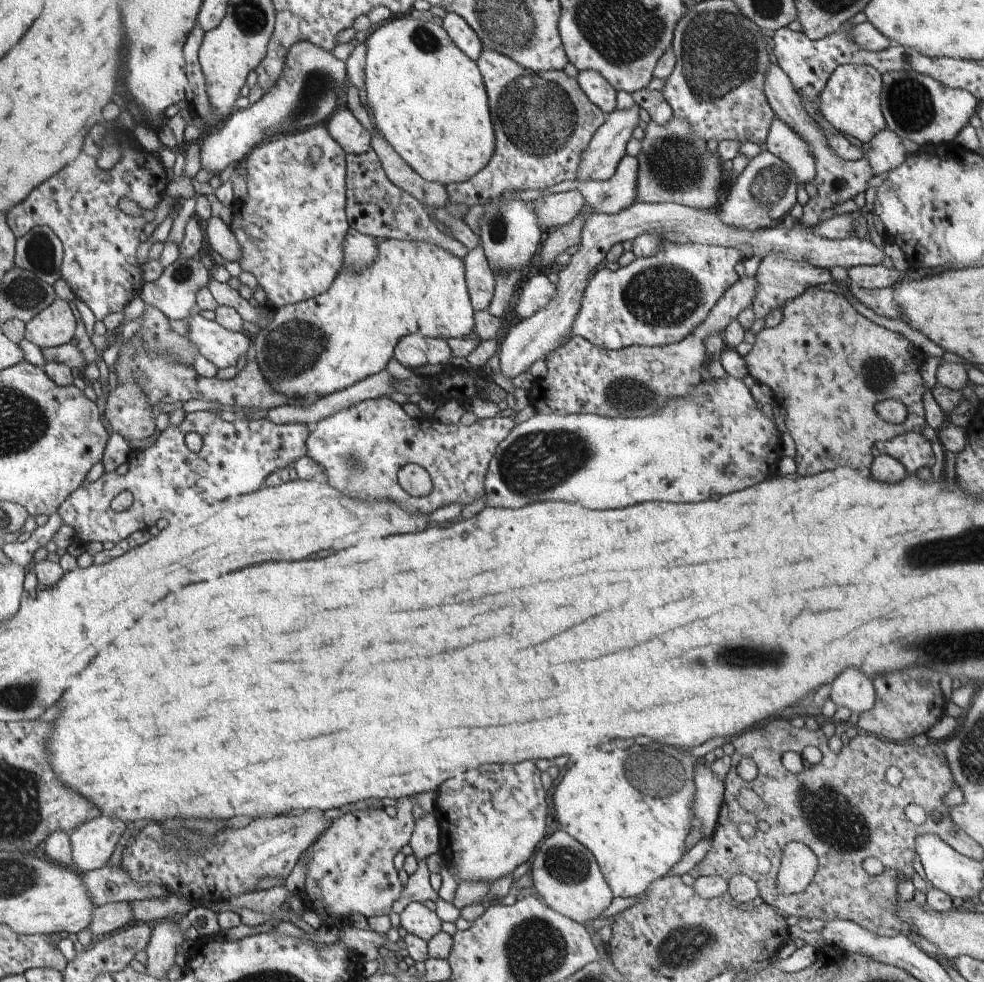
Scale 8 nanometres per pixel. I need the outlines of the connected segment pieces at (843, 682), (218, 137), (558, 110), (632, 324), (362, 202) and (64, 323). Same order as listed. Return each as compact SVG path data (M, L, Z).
M846 667L833 680L830 697L838 707L846 706L856 714L866 712L875 703L873 679L862 669Z
M297 42L289 50L284 66L284 74L272 89L264 93L260 100L257 100L248 108L238 108L220 126L204 134L200 140L201 166L212 171L213 176L220 174L230 162L242 164L249 152L262 143L271 141L283 134L325 124L328 116L332 114L332 110L336 108L336 102L339 102L339 90L344 88L346 82L346 64L344 64L344 61L338 60L332 51L315 45L313 42Z
M486 47L481 50L477 65L481 69L488 90L489 105L496 130L496 152L480 173L476 173L463 183L446 186L450 200L454 203L464 203L469 207L475 204L484 205L490 199L506 193L528 190L528 188L546 192L552 185L563 180L576 180L581 154L592 140L594 133L606 120L607 114L592 104L582 92L578 81L568 77L563 70L534 72L520 66L509 56Z
M664 238L661 240L661 247L654 254L637 258L616 271L602 268L592 276L572 325L572 334L580 335L606 350L620 350L630 345L664 346L681 341L706 320L725 290L739 279L734 269L739 260L746 260L740 247L691 242L681 244L674 239Z
M370 149L362 154L346 153L348 166L349 202L346 205L349 221L359 231L380 240L424 241L446 249L464 260L469 250L452 235L440 231L428 216L426 206L411 194L396 186L384 172L378 155Z
M58 296L52 305L25 323L25 338L41 349L69 343L78 324L70 305Z

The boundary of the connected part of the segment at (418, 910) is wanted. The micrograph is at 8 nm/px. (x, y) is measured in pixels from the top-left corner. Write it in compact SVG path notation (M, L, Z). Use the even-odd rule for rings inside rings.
M418 901L406 905L400 914L400 922L406 932L415 934L425 941L429 941L435 934L444 930L436 911L429 910Z

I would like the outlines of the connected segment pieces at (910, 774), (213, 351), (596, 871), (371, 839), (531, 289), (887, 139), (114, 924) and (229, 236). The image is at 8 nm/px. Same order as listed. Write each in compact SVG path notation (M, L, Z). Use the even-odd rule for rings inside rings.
M778 716L737 734L731 743L735 748L732 754L732 768L724 780L724 800L711 836L712 844L707 855L697 864L700 876L718 875L728 881L734 875L747 874L757 882L763 902L773 906L785 917L812 919L814 916L827 921L844 919L859 924L881 937L896 938L902 934L904 926L895 915L895 904L899 896L896 884L900 881L900 876L906 876L911 880L916 874L912 867L912 857L915 853L914 838L921 833L920 826L908 820L904 808L910 803L919 803L926 809L942 806L942 798L953 788L958 788L941 742L929 740L922 748L914 742L889 741L878 735L860 731L858 736L851 738L848 744L843 745L841 752L836 754L828 747L828 739L820 727L817 730L809 730L805 726L794 727L789 719ZM805 746L816 746L822 751L822 760L818 764L811 765L802 757ZM789 750L802 757L806 767L802 772L792 773L784 767L781 757ZM744 757L752 758L757 764L758 775L752 781L745 781L736 774L736 766ZM888 766L898 766L902 770L903 779L898 786L890 785L886 781ZM742 788L754 790L761 796L764 805L753 813L744 810L737 802L738 793ZM792 841L804 843L816 853L818 868L806 890L781 895L777 892L778 863L785 846ZM872 856L880 859L884 866L883 872L879 875L869 874L862 866L862 862Z
M192 314L187 318L188 337L198 354L213 362L219 369L236 365L238 358L246 354L252 338L244 331L234 332L215 320Z
M555 831L541 842L537 853L530 860L533 886L542 900L560 914L576 922L585 923L598 918L613 899L611 888L605 881L594 855L573 835Z
M370 808L353 810L333 820L329 828L307 849L305 883L300 893L306 910L313 910L325 925L341 919L342 916L350 917L351 914L362 914L366 918L388 915L392 904L402 896L402 882L396 874L392 858L412 838L416 822L412 814L408 814L408 818L408 824L402 824L398 815L390 818L385 809Z
M540 274L524 279L519 287L516 304L512 304L510 311L514 311L521 319L531 317L542 310L557 295L557 286L546 275Z
M888 127L876 133L869 142L866 158L875 175L895 169L908 157L901 138Z
M127 901L106 903L97 906L92 925L88 929L93 935L110 933L133 922L133 910Z
M210 217L205 240L209 252L218 259L234 263L241 259L243 250L230 227L216 217Z

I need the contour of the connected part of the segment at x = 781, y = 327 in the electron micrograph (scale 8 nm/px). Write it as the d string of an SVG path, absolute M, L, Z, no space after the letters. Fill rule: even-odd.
M819 286L808 287L798 298L790 299L781 313L783 317L778 326L765 326L755 334L754 345L745 361L750 376L756 383L767 384L780 406L786 406L788 400L790 420L785 420L785 425L794 440L798 477L809 477L838 467L850 467L868 477L874 459L874 444L901 434L922 434L927 426L922 404L927 387L920 375L920 367L927 356L914 343L864 317L843 294L825 291ZM891 398L907 406L907 417L900 424L885 422L874 410L874 403Z

